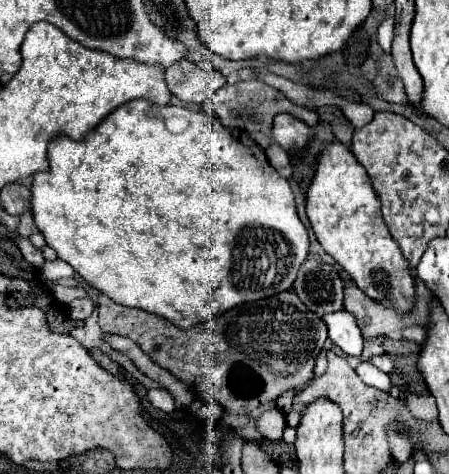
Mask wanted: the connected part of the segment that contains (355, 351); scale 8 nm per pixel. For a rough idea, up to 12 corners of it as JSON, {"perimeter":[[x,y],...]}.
{"perimeter":[[346,311],[322,317],[328,337],[346,355],[362,353],[356,317]]}

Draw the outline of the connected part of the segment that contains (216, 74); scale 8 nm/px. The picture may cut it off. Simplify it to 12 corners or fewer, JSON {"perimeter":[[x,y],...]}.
{"perimeter":[[190,61],[166,69],[178,99],[204,105],[226,79]]}

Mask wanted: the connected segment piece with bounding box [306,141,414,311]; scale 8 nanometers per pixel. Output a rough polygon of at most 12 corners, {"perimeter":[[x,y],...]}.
{"perimeter":[[340,141],[306,215],[366,295],[410,309],[414,281],[366,169]]}

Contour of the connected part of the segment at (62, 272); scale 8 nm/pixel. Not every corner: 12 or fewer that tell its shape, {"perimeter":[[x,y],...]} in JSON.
{"perimeter":[[62,259],[46,261],[40,271],[48,281],[74,277]]}

